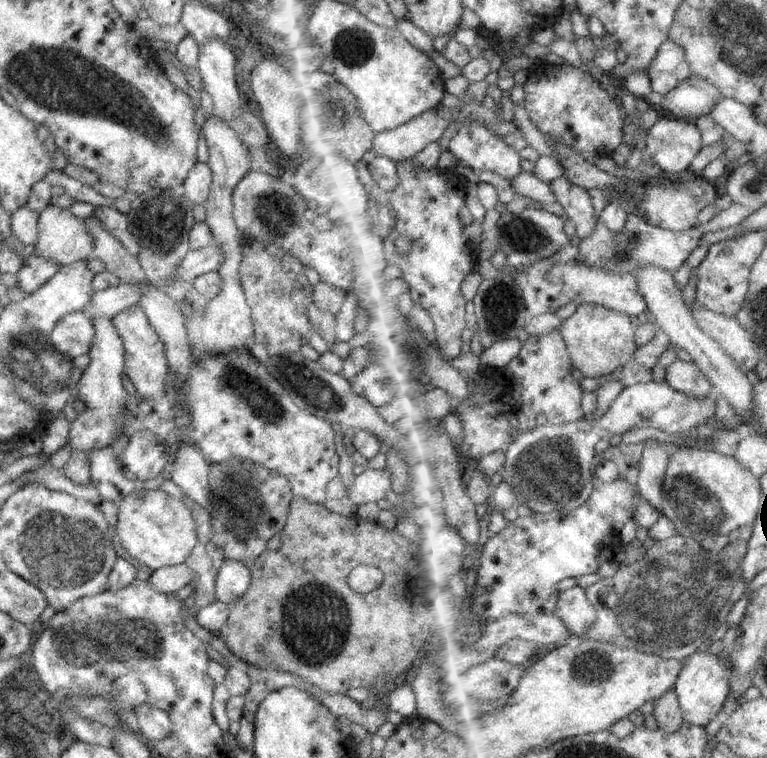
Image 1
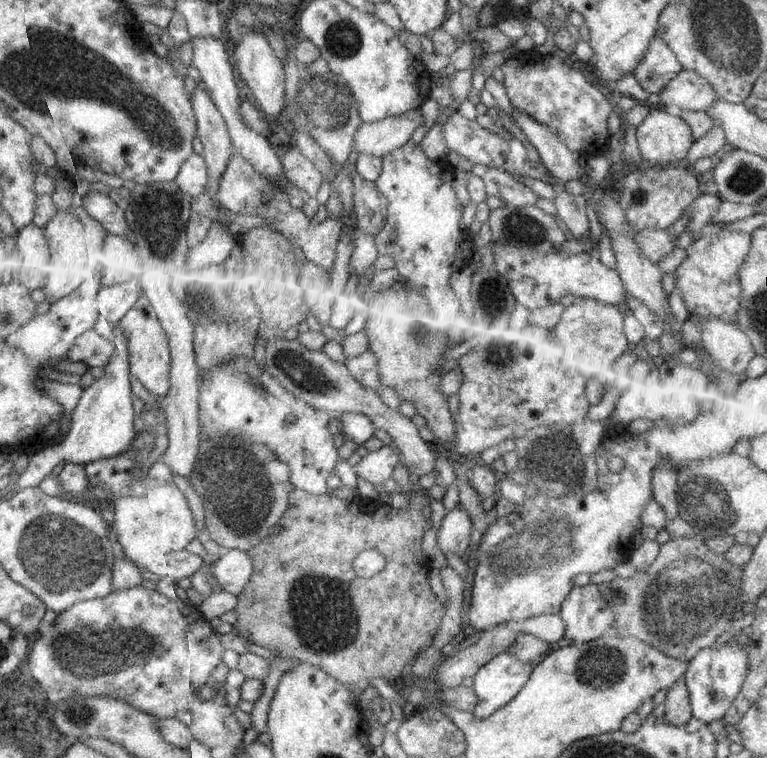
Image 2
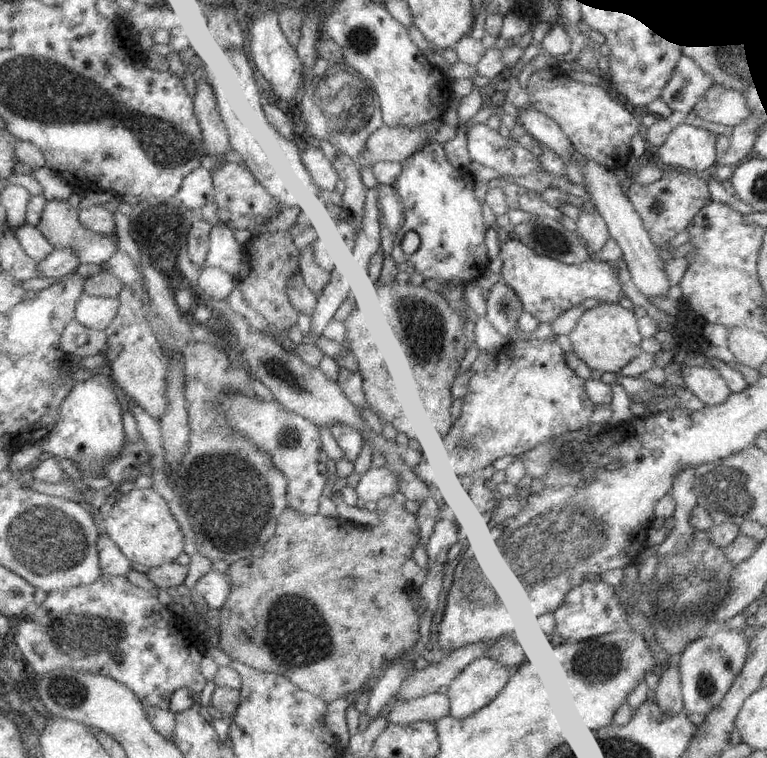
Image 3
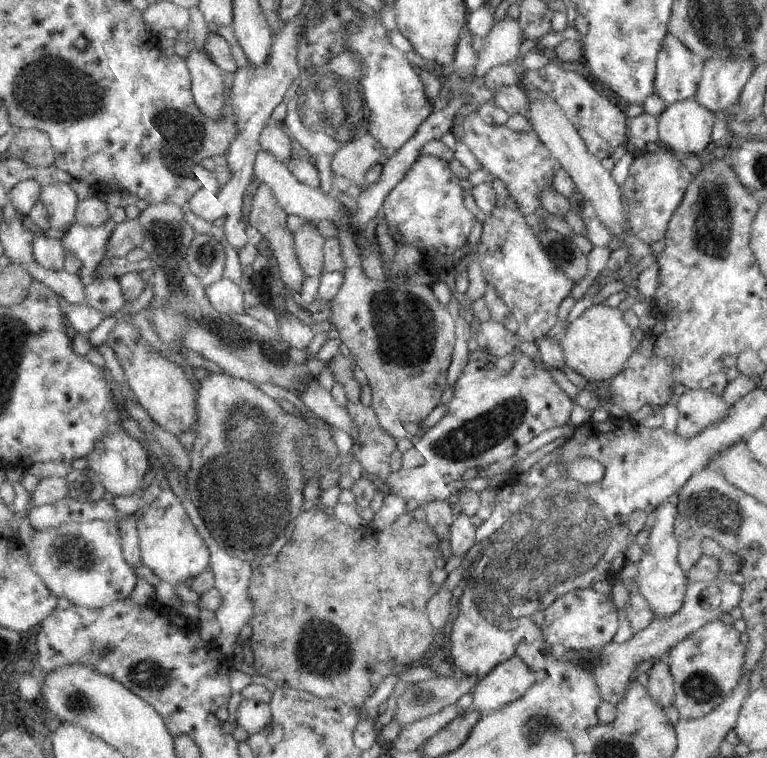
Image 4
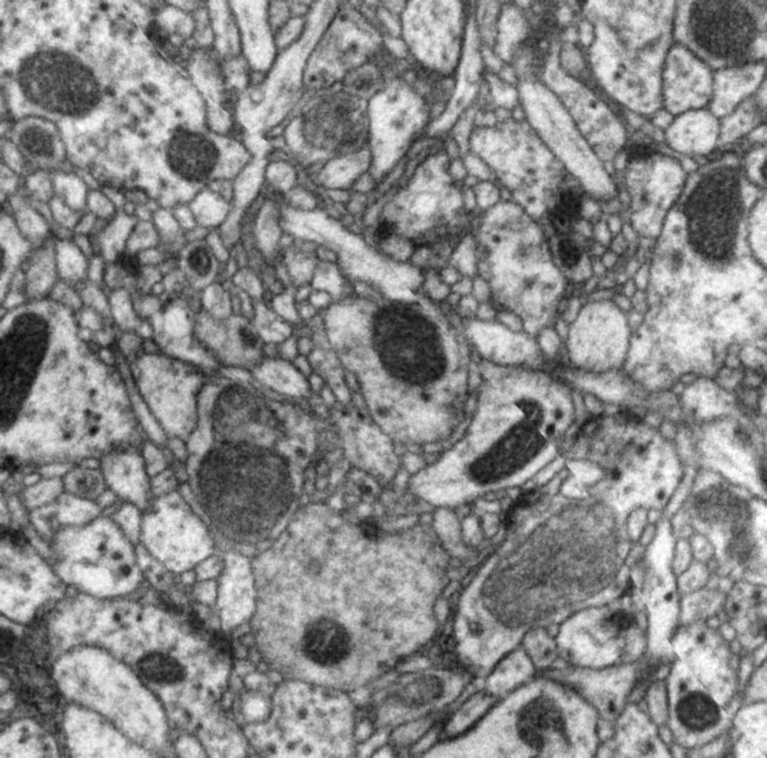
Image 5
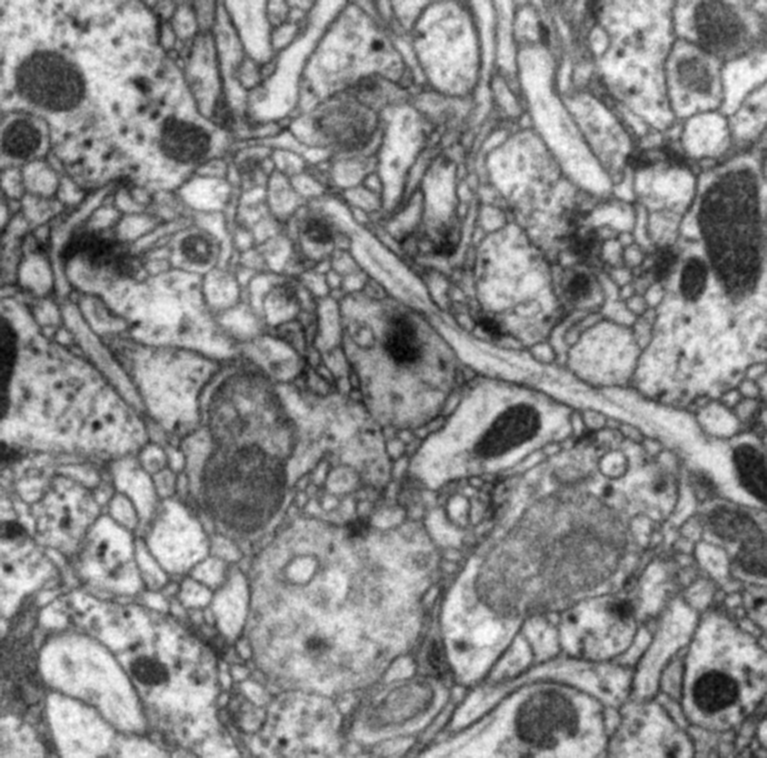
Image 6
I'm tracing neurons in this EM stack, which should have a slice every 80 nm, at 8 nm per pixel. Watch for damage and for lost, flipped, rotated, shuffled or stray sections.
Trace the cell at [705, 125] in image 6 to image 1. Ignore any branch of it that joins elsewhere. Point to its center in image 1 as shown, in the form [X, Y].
[672, 143]

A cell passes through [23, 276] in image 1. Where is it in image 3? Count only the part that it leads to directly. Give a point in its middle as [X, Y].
[64, 262]

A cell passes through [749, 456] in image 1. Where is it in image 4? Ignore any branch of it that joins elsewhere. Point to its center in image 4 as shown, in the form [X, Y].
[764, 444]

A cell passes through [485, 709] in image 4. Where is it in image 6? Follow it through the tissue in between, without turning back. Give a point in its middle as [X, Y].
[518, 656]

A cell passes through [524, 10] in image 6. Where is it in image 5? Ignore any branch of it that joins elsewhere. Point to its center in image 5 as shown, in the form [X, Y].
[513, 28]

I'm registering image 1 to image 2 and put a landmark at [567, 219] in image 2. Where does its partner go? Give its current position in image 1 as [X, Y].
[579, 226]

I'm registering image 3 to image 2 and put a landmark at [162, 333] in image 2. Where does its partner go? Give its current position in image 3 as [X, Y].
[152, 341]

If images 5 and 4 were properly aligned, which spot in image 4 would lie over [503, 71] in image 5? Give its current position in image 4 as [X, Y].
[501, 70]

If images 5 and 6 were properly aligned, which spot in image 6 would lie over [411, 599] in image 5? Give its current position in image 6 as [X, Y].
[399, 597]

